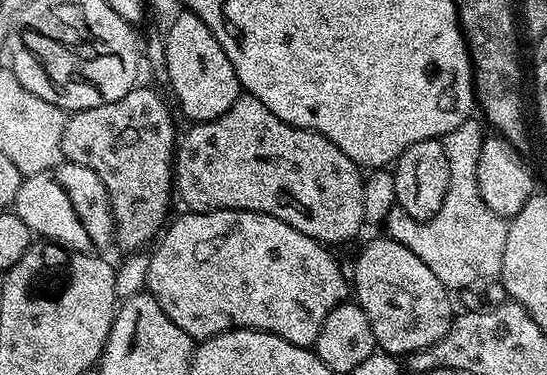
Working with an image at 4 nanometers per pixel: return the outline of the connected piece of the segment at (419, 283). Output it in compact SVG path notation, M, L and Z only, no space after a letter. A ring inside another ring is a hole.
M388 236L372 239L359 252L358 259L354 262L354 274L352 270L352 294L372 324L377 349L395 356L409 356L417 350L436 344L436 340L440 340L444 332L450 330L450 323L456 314L456 310L450 307L451 291L440 284L440 280L436 280L428 264L424 264L424 260L416 256L416 252L408 252L404 244Z

